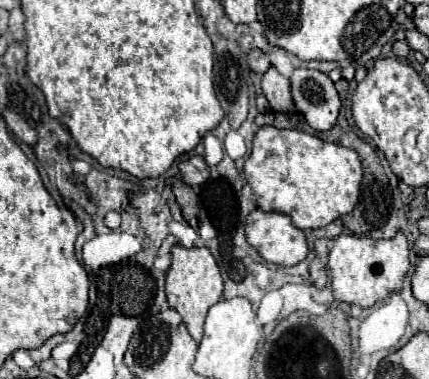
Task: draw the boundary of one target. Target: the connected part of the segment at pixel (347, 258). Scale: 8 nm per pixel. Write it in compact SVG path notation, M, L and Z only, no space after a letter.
M397 231L397 235L389 241L341 233L339 237L333 239L329 249L333 295L337 301L345 301L349 305L373 307L373 303L385 299L389 291L397 291L401 287L407 269L409 269L409 247L403 231Z

